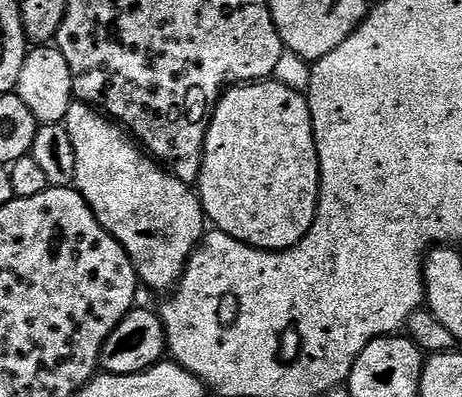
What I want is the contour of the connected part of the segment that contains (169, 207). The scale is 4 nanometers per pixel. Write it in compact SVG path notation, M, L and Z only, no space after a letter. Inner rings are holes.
M73 100L62 125L66 132L70 132L70 141L74 144L75 189L86 200L102 228L106 228L106 232L110 232L110 236L122 244L134 264L137 279L152 290L171 291L184 275L189 258L206 233L206 219L204 209L200 207L199 193L189 183L178 180L171 169L149 157L113 119L87 102Z

